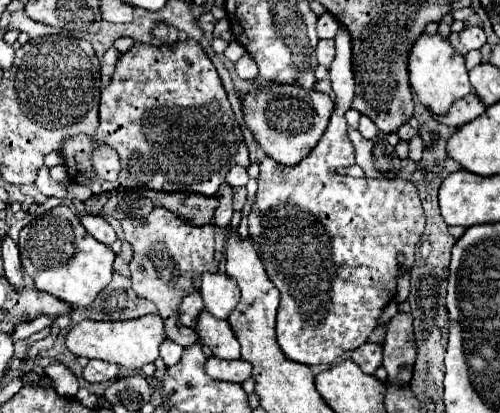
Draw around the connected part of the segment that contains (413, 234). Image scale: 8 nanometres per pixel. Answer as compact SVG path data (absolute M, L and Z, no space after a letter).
M340 26L336 36L336 58L330 66L330 80L332 80L332 90L336 94L336 106L332 112L332 118L328 122L328 130L322 134L320 142L314 146L314 150L296 166L282 166L276 160L272 160L270 156L266 156L260 162L260 176L258 176L258 192L252 204L252 212L248 214L248 224L250 224L250 238L252 244L264 264L264 270L268 274L268 278L272 280L272 284L280 290L280 308L278 308L278 318L276 318L276 336L278 336L278 344L282 348L282 352L286 354L286 358L306 364L306 366L316 366L316 364L330 364L334 362L338 356L342 356L342 352L348 350L356 350L356 346L364 344L366 338L370 336L370 332L376 328L376 322L382 314L382 310L386 308L386 304L390 300L394 300L396 294L396 276L400 274L400 266L398 266L398 254L402 254L406 258L406 268L410 268L414 264L414 248L424 234L424 212L422 212L422 204L418 198L418 192L414 188L412 182L406 182L402 178L390 178L390 180L366 180L366 178L352 178L346 174L340 174L340 168L352 166L354 164L354 154L352 154L352 142L348 142L348 134L346 134L346 120L344 120L344 112L352 106L352 98L354 98L354 76L352 76L352 36L350 32Z

